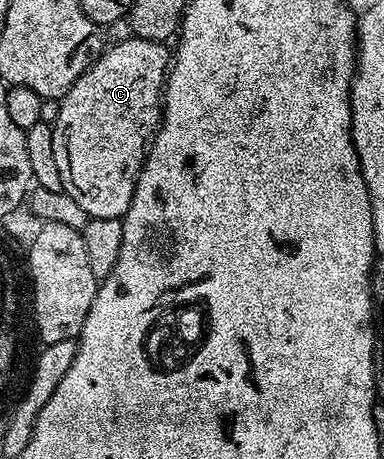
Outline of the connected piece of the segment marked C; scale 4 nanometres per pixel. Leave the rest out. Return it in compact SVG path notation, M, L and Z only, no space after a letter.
M135 38L105 47L104 53L80 75L78 82L74 82L74 86L70 86L68 93L59 101L60 109L51 126L54 158L62 177L63 192L74 198L74 202L78 202L78 206L82 206L82 210L86 210L88 217L93 220L119 220L124 217L126 210L130 210L140 167L144 165L152 137L160 128L164 85L174 59L168 47L167 43L158 40Z

